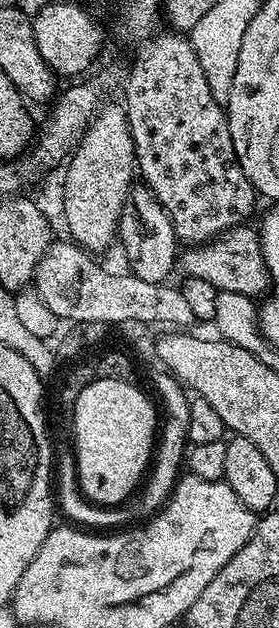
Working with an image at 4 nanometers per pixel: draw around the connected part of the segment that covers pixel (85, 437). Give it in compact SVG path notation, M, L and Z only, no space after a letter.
M96 378L91 384L87 384L87 388L83 388L83 392L79 392L79 396L75 400L75 404L71 408L73 414L73 442L75 447L76 464L77 464L77 481L80 483L81 493L92 503L98 506L113 507L122 505L142 485L143 479L146 477L147 471L151 466L151 459L154 457L155 451L155 435L159 430L159 414L149 403L149 398L137 386L132 386L132 381L120 378L119 380L111 380L110 378Z

